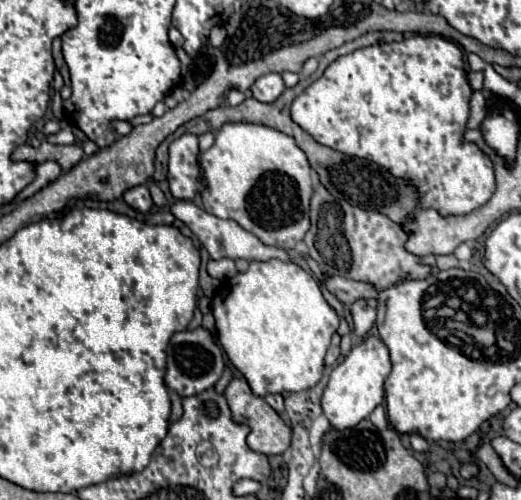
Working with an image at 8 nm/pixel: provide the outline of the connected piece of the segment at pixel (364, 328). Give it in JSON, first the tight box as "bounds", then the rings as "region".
{"bounds":[349,299,375,339],"region":[[[361,299],[361,301],[355,301],[349,307],[349,313],[351,313],[351,319],[353,319],[355,335],[365,339],[367,333],[371,331],[371,327],[375,325],[375,309],[369,309],[367,303]]]}

